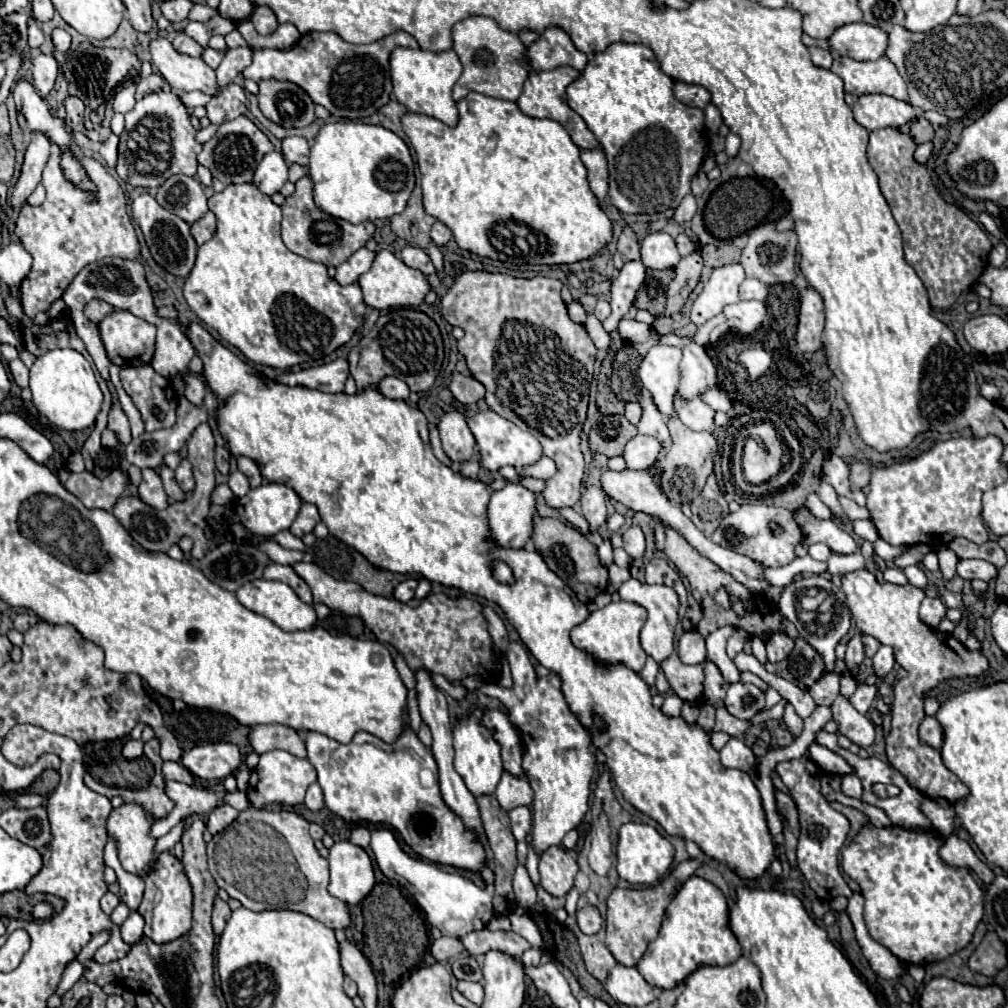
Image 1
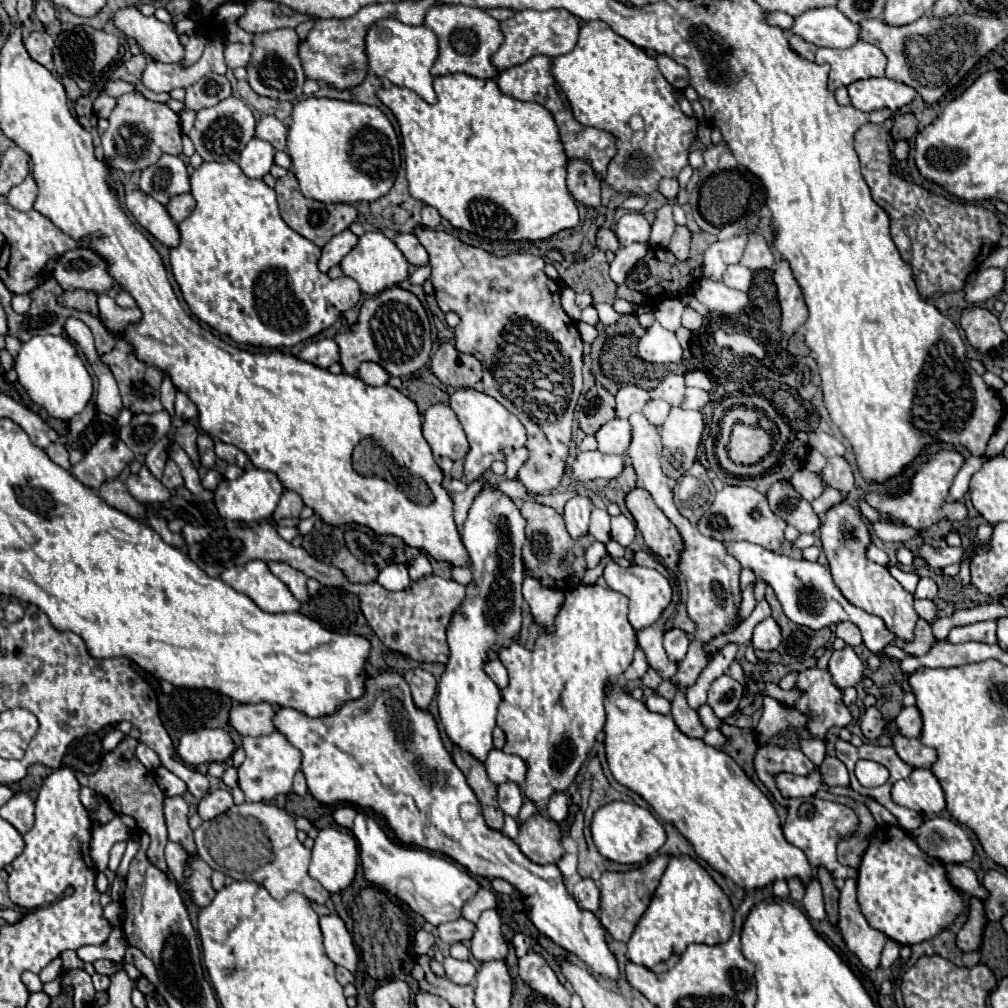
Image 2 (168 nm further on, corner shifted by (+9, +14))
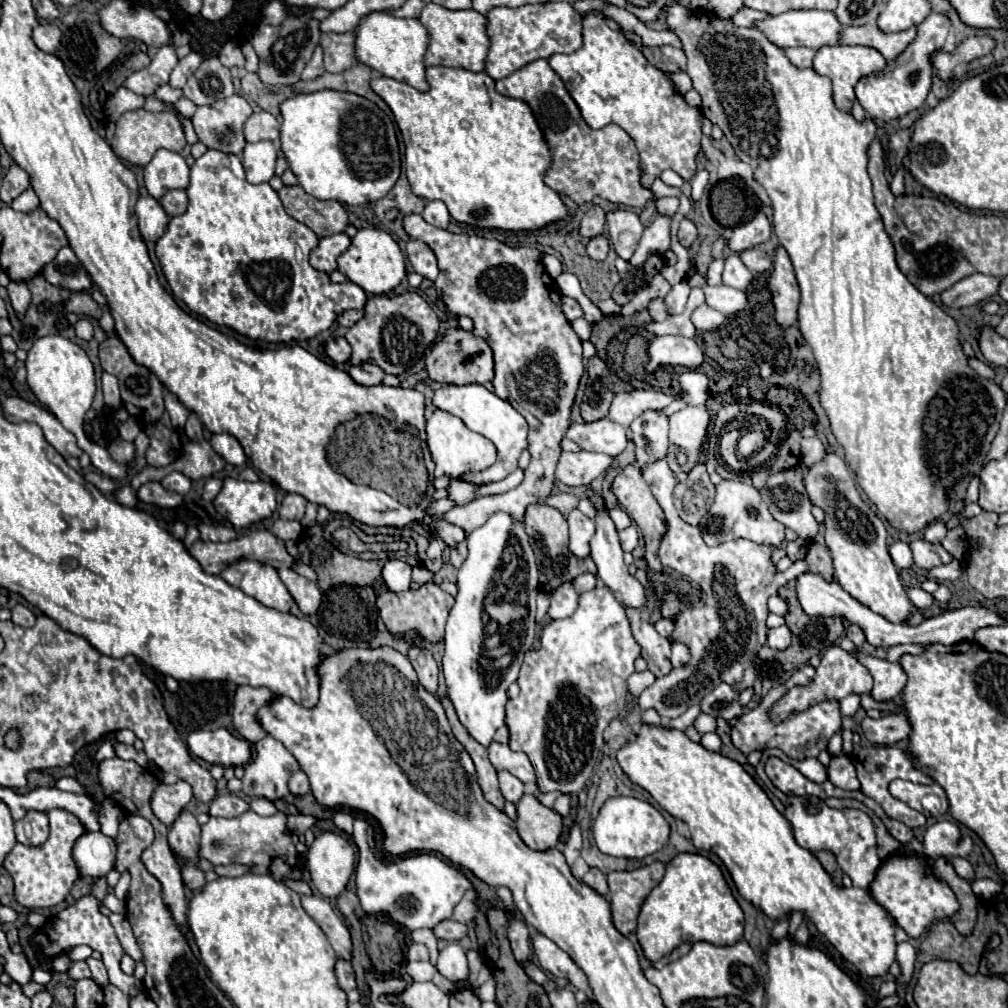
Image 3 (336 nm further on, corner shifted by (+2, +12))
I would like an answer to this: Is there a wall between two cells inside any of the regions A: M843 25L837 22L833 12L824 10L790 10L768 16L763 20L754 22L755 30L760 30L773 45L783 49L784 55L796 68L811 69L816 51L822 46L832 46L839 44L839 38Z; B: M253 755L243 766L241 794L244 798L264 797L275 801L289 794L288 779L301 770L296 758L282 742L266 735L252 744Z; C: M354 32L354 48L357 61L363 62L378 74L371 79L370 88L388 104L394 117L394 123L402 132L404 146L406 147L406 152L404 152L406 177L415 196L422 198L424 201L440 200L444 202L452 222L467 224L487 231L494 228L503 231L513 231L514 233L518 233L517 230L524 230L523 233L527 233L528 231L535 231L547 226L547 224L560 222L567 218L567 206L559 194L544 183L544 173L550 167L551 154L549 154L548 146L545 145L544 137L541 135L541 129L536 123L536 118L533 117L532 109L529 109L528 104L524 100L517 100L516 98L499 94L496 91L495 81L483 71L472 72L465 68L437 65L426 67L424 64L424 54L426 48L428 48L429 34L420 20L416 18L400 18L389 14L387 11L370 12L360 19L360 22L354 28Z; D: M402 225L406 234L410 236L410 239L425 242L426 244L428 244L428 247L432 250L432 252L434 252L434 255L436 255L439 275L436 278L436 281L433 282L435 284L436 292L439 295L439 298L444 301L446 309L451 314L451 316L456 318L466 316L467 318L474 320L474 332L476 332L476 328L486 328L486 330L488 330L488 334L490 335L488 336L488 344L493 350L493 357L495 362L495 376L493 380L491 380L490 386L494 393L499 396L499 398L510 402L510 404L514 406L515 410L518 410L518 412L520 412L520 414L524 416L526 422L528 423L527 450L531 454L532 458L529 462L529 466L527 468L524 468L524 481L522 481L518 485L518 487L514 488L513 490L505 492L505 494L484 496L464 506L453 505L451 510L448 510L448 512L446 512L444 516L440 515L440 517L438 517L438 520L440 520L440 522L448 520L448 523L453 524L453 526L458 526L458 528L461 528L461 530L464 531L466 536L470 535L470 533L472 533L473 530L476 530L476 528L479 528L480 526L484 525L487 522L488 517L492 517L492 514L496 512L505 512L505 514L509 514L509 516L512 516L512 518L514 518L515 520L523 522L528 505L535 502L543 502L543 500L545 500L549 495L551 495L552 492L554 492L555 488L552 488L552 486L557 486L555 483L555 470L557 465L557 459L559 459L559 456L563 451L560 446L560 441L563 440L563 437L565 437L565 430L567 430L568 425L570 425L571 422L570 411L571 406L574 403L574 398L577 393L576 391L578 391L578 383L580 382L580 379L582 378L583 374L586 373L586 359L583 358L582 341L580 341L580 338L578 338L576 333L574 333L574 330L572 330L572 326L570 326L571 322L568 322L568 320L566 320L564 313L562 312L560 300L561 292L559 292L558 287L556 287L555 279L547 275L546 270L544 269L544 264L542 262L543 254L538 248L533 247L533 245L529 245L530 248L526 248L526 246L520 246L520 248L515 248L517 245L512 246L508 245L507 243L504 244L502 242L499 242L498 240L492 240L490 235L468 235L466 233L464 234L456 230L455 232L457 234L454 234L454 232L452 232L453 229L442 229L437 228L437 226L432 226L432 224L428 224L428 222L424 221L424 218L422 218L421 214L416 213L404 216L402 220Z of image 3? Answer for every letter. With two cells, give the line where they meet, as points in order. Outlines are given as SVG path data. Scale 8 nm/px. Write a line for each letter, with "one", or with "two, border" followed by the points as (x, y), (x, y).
A: two, border (783, 49), (790, 46), (805, 46), (811, 47), (815, 51)
B: one
C: two, border (426, 67), (425, 80), (428, 87), (424, 91), (405, 81), (378, 75)
D: one

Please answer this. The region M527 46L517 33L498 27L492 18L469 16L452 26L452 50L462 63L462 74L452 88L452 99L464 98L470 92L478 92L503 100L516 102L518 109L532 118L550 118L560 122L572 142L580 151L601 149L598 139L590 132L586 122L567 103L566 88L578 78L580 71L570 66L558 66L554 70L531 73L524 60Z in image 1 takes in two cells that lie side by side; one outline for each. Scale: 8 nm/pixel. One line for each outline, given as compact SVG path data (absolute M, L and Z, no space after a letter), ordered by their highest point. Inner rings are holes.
M469 16L452 26L452 50L462 63L462 74L452 88L452 99L464 98L470 92L478 92L515 102L522 94L524 81L531 74L528 62L524 60L527 46L519 40L517 33L498 27L492 18Z
M558 66L554 70L545 70L540 72L534 72L528 75L528 78L524 81L522 94L515 100L518 109L526 116L532 118L550 118L555 122L560 122L566 132L568 132L572 142L578 146L580 151L590 149L601 149L601 144L598 139L590 132L586 122L574 112L567 103L566 88L573 80L576 80L580 74L579 70L576 70L570 66Z

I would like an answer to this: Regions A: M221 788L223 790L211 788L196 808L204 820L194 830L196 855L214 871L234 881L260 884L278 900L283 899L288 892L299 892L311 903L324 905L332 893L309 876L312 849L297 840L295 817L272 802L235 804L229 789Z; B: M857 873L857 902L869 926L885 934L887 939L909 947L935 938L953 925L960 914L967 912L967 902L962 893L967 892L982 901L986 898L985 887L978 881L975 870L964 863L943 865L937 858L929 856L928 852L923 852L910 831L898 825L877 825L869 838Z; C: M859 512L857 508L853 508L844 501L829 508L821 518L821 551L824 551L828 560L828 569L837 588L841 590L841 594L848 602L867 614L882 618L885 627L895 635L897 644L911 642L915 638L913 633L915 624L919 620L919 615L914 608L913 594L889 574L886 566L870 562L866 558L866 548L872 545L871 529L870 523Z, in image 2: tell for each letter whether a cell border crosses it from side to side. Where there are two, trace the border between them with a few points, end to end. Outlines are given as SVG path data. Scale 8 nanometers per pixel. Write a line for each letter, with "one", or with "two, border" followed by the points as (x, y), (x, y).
A: two, border (233, 802), (220, 814), (204, 821)
B: two, border (945, 865), (948, 879), (962, 892)
C: one

